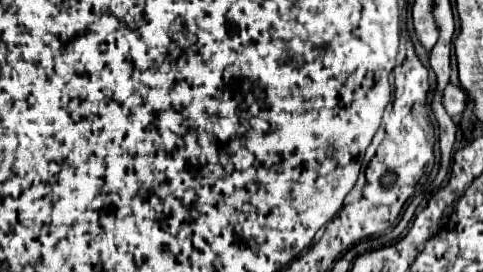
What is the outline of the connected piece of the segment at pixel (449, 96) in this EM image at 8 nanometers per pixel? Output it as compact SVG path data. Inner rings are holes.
M447 85L443 91L443 107L449 111L449 115L459 115L467 105L467 95L461 91L461 87Z

